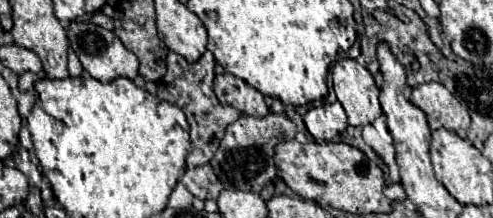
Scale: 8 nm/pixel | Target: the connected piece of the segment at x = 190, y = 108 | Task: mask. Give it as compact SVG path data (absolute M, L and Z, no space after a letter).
M170 51L166 55L168 71L158 81L158 99L178 105L186 113L186 119L190 123L190 137L192 137L192 147L194 147L186 159L186 165L190 169L194 169L198 165L206 165L214 157L214 153L224 137L224 129L240 117L240 113L236 113L234 107L220 105L220 101L216 101L216 95L212 93L214 63L216 61L214 61L212 53L204 53L202 59L198 59L196 63L188 63L182 55Z

